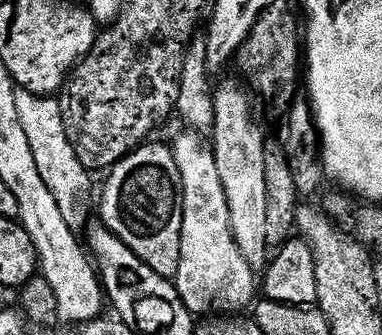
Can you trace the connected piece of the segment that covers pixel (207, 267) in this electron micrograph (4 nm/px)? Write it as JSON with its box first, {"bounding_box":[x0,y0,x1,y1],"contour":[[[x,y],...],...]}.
{"bounding_box":[171,132,255,315],"contour":[[[184,132],[171,145],[183,187],[183,231],[175,284],[192,314],[237,315],[249,300],[254,300],[255,269],[245,262],[233,238],[227,195],[223,191],[223,179],[219,179],[219,167],[215,167],[212,148],[207,147],[202,134]]]}

